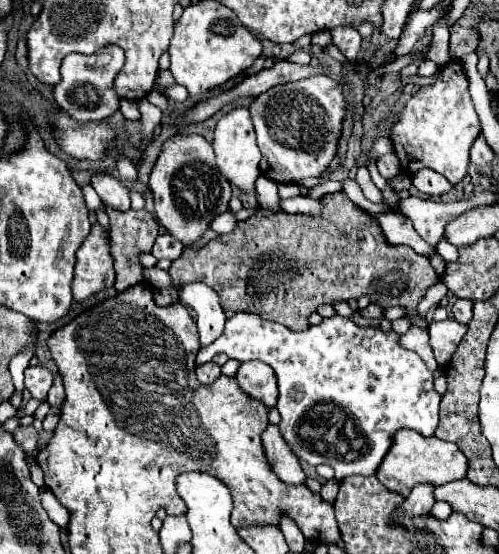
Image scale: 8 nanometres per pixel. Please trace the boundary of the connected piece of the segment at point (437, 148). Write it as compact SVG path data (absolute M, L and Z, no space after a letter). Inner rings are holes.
M451 60L441 78L437 78L431 86L421 86L407 106L399 112L397 124L389 128L389 140L393 150L401 162L401 170L409 176L415 176L421 168L431 168L443 174L453 186L459 184L467 174L469 150L473 140L481 134L481 126L477 120L477 112L473 108L465 74L461 72L461 64Z

